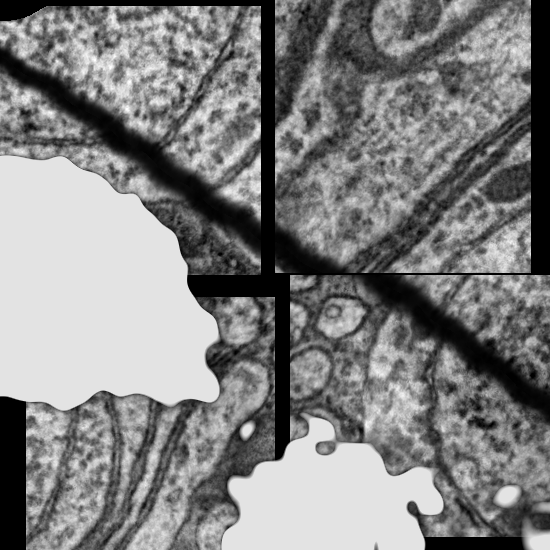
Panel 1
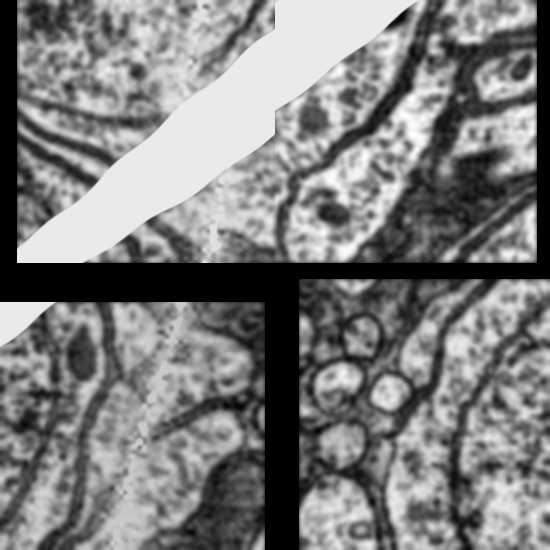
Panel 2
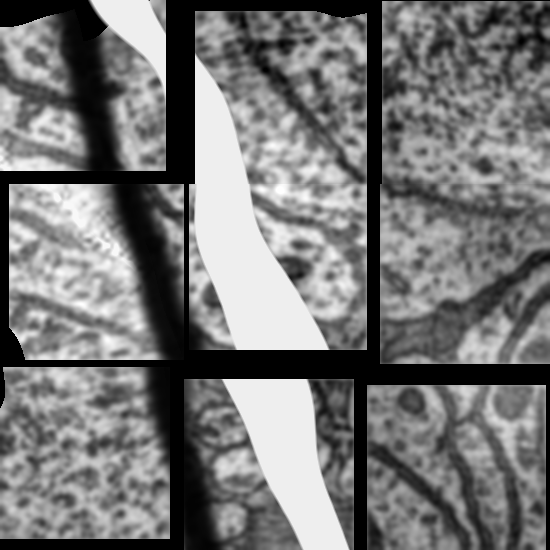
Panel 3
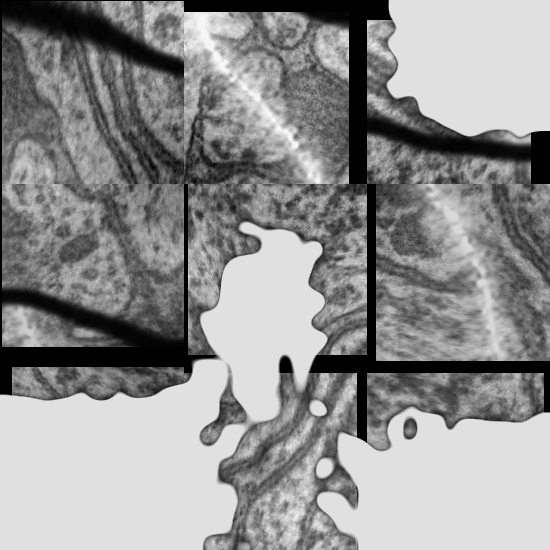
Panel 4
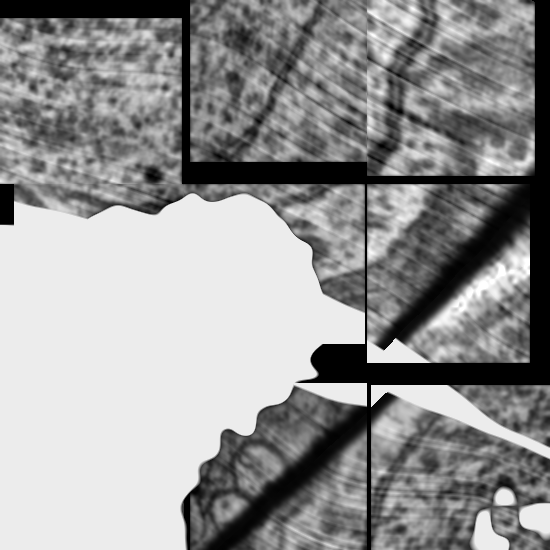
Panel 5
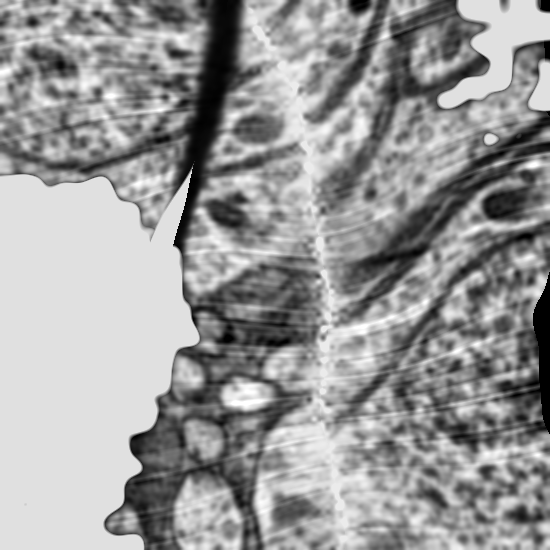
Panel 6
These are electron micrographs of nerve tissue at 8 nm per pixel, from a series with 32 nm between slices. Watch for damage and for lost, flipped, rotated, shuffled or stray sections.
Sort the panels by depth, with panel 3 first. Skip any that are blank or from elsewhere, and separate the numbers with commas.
3, 5, 2, 6, 4, 1

